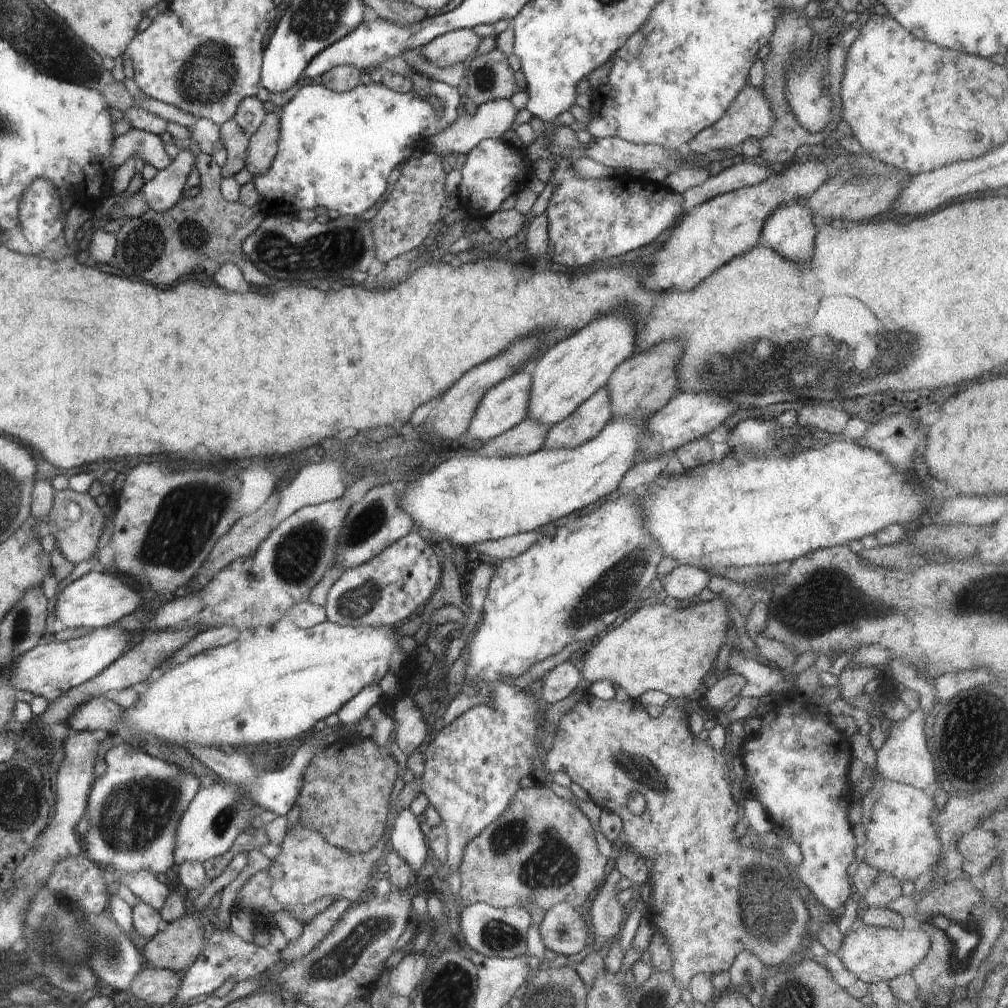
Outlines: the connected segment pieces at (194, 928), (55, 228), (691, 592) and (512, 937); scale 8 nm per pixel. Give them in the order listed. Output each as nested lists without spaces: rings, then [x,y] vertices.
[[[186,914],[165,924],[144,946],[149,966],[183,973],[202,952],[210,920]]]
[[[42,178],[34,181],[22,197],[19,227],[36,256],[64,229],[67,211],[63,211],[60,202],[58,190]]]
[[[680,565],[668,574],[660,577],[663,595],[672,596],[684,603],[689,603],[698,597],[700,592],[708,586],[711,574],[692,565]]]
[[[483,902],[463,906],[459,928],[462,933],[462,942],[470,950],[479,952],[487,957],[500,957],[502,959],[514,958],[526,954],[526,931],[532,924],[529,910],[524,907],[494,908]]]

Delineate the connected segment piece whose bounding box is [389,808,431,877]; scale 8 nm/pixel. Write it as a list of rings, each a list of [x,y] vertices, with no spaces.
[[[410,808],[398,810],[389,842],[391,850],[402,856],[420,877],[431,855],[426,837],[420,831],[418,819]]]

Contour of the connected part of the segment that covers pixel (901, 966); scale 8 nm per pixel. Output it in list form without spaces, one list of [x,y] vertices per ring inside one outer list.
[[[865,925],[864,928],[851,930],[848,934],[843,936],[842,946],[838,952],[839,960],[842,962],[844,968],[858,980],[862,982],[875,983],[875,982],[889,982],[897,976],[906,974],[913,970],[913,968],[924,960],[928,950],[930,950],[930,938],[926,932],[912,927],[910,930],[906,928],[888,928],[888,927],[873,927]]]

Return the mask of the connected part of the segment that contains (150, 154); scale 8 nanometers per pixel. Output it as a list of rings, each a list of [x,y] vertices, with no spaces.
[[[132,128],[114,140],[110,148],[110,162],[116,170],[134,156],[138,159],[139,165],[151,164],[157,170],[168,168],[173,161],[166,154],[160,136]]]

